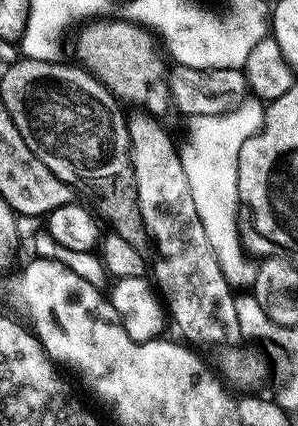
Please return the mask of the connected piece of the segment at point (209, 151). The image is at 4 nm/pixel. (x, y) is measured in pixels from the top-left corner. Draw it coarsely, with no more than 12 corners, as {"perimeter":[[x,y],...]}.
{"perimeter":[[255,96],[191,115],[179,147],[198,220],[229,286],[257,263],[236,227],[238,152],[264,123]]}

